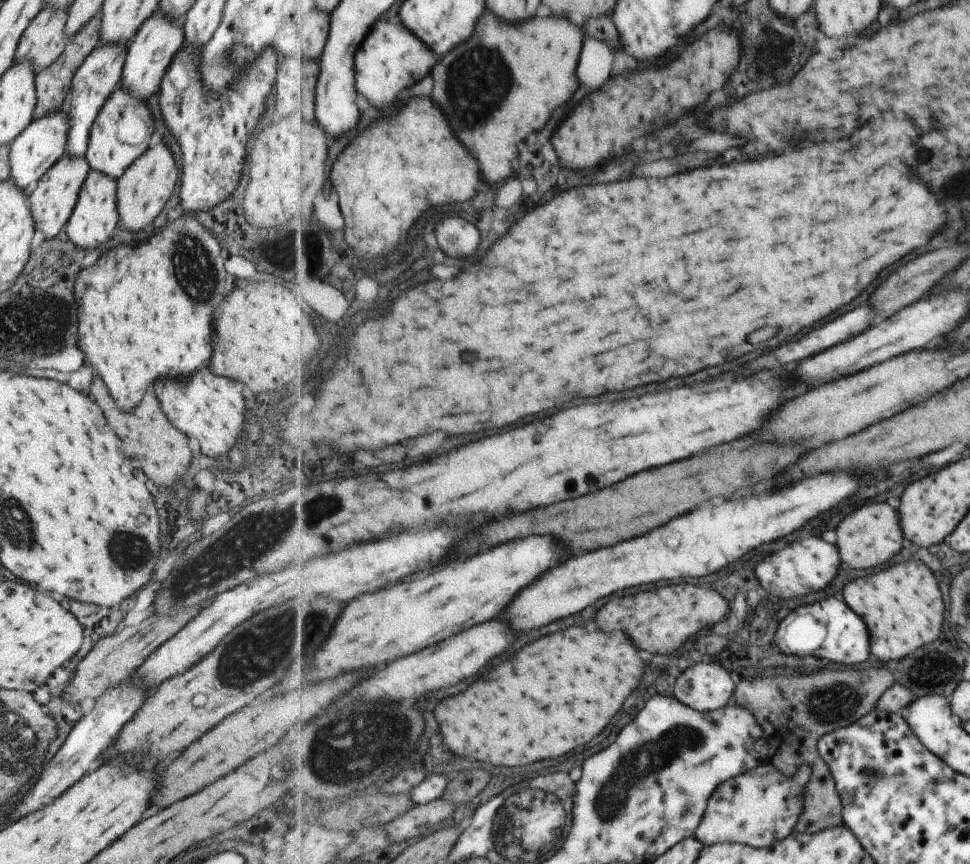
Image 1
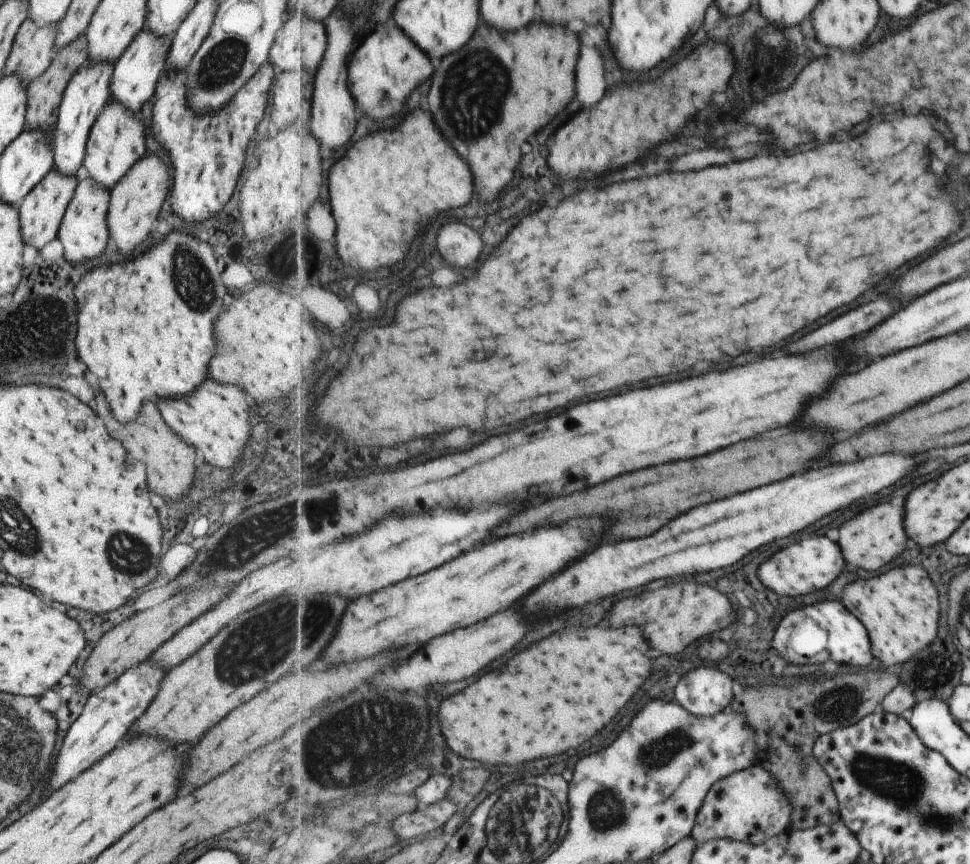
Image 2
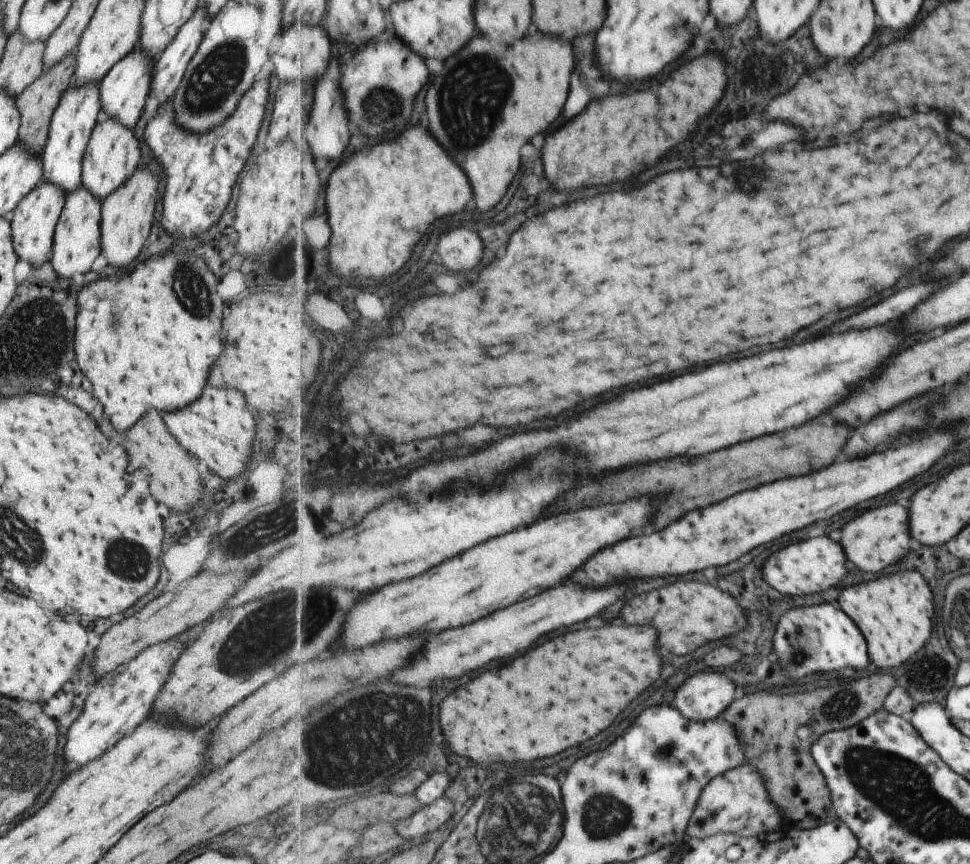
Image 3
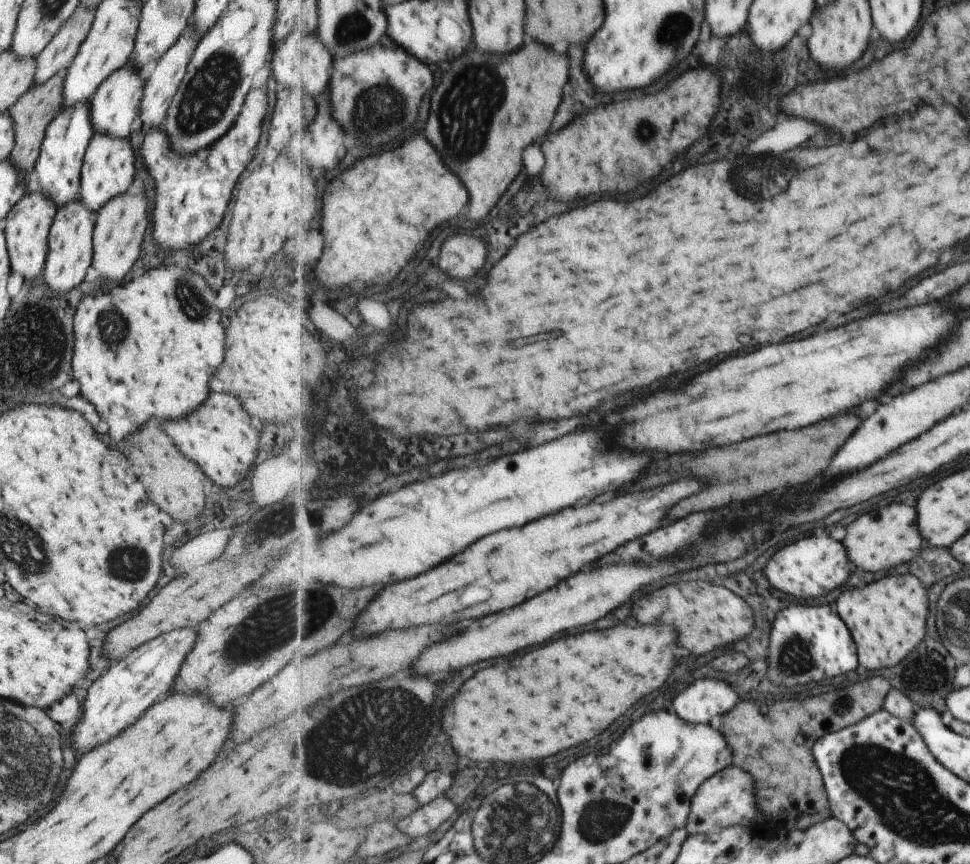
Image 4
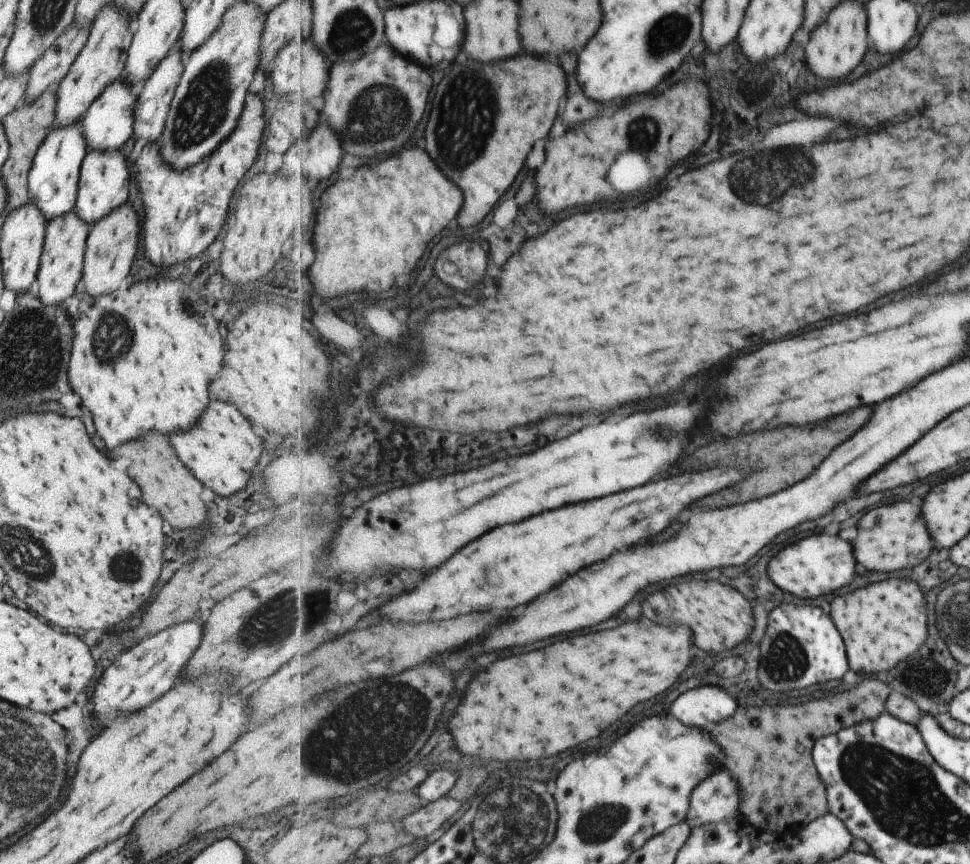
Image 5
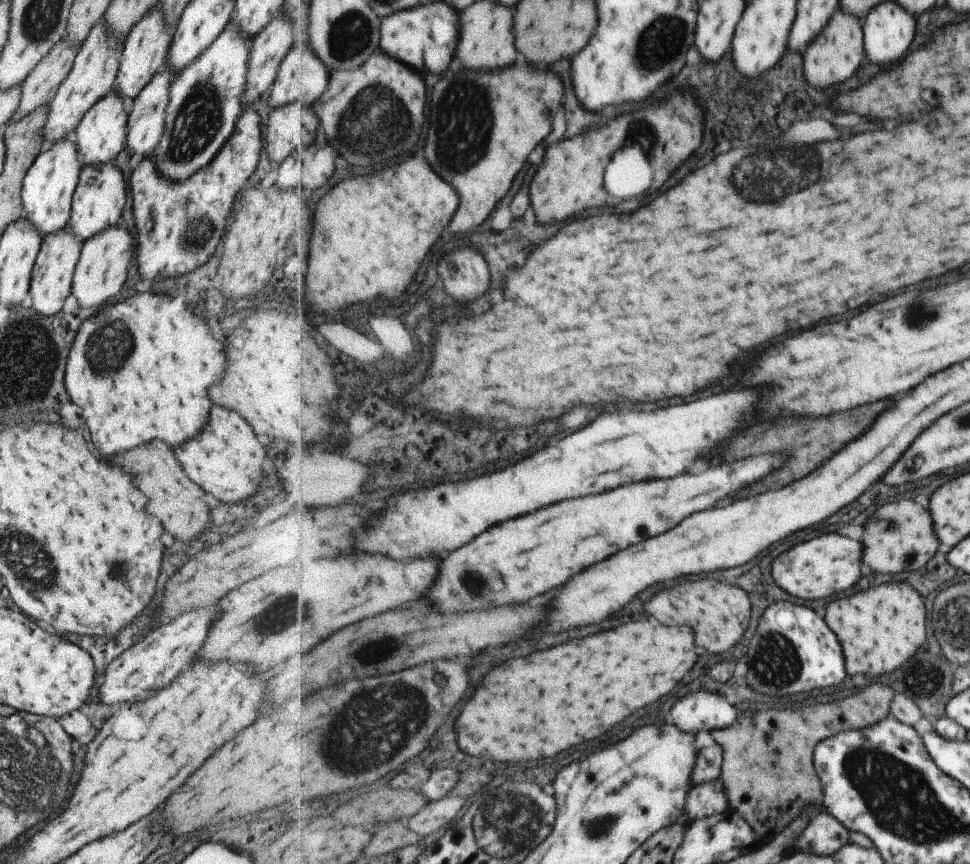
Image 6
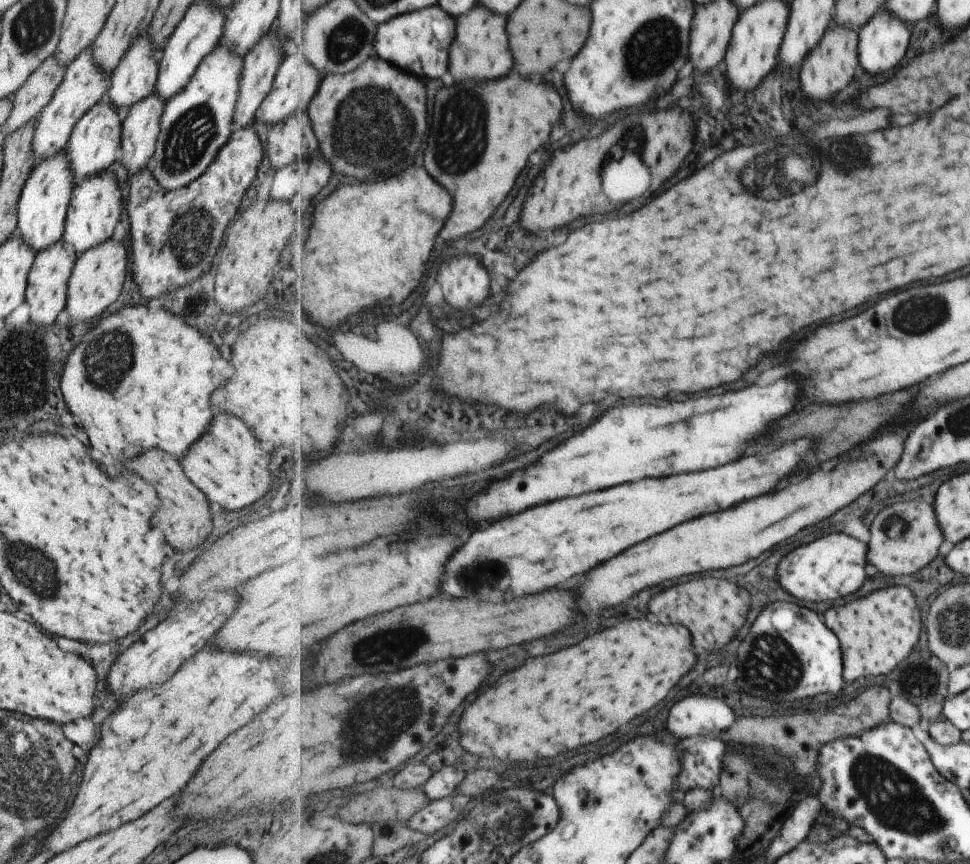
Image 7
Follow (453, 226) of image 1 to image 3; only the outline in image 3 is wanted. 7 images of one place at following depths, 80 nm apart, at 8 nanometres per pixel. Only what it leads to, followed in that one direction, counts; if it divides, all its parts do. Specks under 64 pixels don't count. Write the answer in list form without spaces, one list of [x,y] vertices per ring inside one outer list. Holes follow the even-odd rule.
[[[461,226],[443,232],[443,240],[439,238],[437,252],[449,270],[461,272],[479,266],[485,254],[485,244],[477,232]]]

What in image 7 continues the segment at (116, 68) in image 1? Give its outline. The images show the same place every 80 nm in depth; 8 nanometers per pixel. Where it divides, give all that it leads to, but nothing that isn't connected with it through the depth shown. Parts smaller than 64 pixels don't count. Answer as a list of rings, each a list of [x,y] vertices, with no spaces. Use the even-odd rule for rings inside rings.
[[[65,150],[37,161],[27,175],[16,206],[16,232],[35,252],[62,238],[66,210],[74,185]]]

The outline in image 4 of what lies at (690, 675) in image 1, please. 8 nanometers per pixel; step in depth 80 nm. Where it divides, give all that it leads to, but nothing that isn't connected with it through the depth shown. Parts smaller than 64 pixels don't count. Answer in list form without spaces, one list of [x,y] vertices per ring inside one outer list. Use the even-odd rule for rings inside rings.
[[[701,678],[697,682],[693,682],[683,694],[679,694],[675,698],[675,706],[673,711],[677,713],[683,720],[693,724],[708,723],[715,716],[725,716],[733,711],[737,706],[737,692],[733,690],[731,684],[727,684],[725,680],[717,680],[717,678]]]

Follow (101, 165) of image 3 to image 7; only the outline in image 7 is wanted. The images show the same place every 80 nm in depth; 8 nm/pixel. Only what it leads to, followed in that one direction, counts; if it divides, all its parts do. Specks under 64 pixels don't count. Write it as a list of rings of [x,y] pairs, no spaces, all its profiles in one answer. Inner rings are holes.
[[[101,171],[75,183],[66,210],[61,240],[74,250],[76,256],[89,247],[109,239],[121,210],[121,189],[111,171]]]

